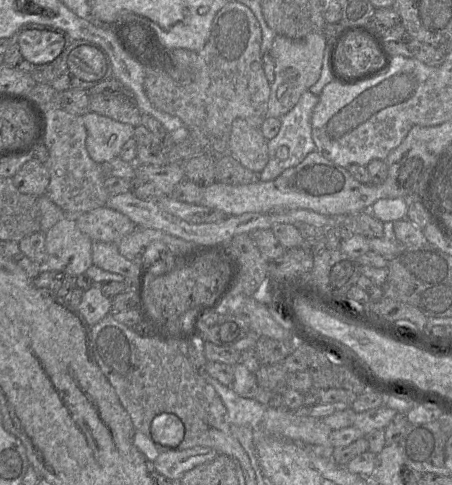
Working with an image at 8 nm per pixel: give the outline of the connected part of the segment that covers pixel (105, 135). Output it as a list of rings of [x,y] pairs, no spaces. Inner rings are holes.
[[[92,111],[83,116],[83,121],[87,131],[86,149],[97,164],[118,157],[123,145],[134,136],[134,126]]]

